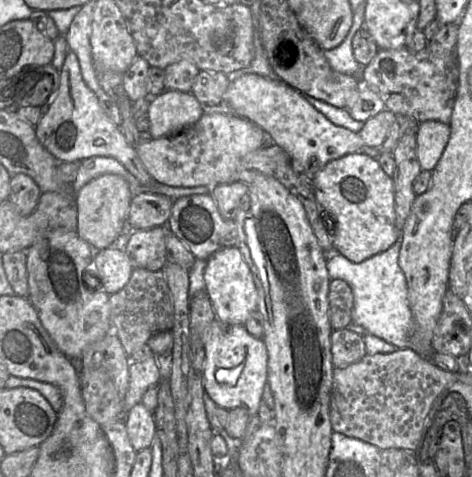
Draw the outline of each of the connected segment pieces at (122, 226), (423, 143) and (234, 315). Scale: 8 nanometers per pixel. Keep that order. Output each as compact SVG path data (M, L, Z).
M105 174L88 182L75 195L78 207L77 234L95 251L111 246L124 248L133 231L127 223L133 196L128 182L116 174Z
M435 120L419 123L417 157L422 170L434 170L448 144L450 134L449 124Z
M237 246L222 248L207 260L204 281L216 318L221 322L244 325L258 309L258 292L253 275Z

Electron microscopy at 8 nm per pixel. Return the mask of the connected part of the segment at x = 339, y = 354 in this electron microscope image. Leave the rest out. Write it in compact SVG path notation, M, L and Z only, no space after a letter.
M347 328L331 333L331 353L334 368L346 368L367 355L363 336Z

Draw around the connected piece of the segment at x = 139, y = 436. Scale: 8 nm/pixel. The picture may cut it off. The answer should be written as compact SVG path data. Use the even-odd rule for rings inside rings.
M141 402L127 412L124 421L129 440L135 451L150 448L156 433L153 413Z

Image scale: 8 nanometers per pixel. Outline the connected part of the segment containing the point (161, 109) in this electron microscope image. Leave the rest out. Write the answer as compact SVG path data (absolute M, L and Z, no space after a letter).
M165 90L151 101L149 131L153 139L172 136L195 124L203 114L192 93Z

